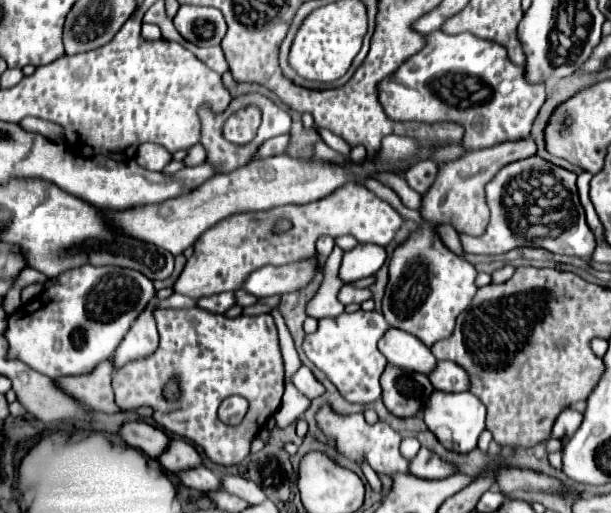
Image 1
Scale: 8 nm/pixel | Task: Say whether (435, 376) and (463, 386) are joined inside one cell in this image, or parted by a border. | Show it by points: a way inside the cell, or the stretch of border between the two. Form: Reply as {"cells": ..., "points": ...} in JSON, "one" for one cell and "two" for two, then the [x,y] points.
{"cells":"one","points":[[458,372]]}

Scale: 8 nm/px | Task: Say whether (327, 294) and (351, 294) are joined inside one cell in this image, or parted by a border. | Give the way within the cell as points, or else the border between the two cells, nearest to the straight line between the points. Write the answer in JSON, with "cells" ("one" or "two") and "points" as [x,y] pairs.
{"cells":"two","points":[[344,283],[343,286],[341,286],[339,293],[337,294],[337,298],[339,299],[339,302],[342,302],[344,305],[346,305]]}

